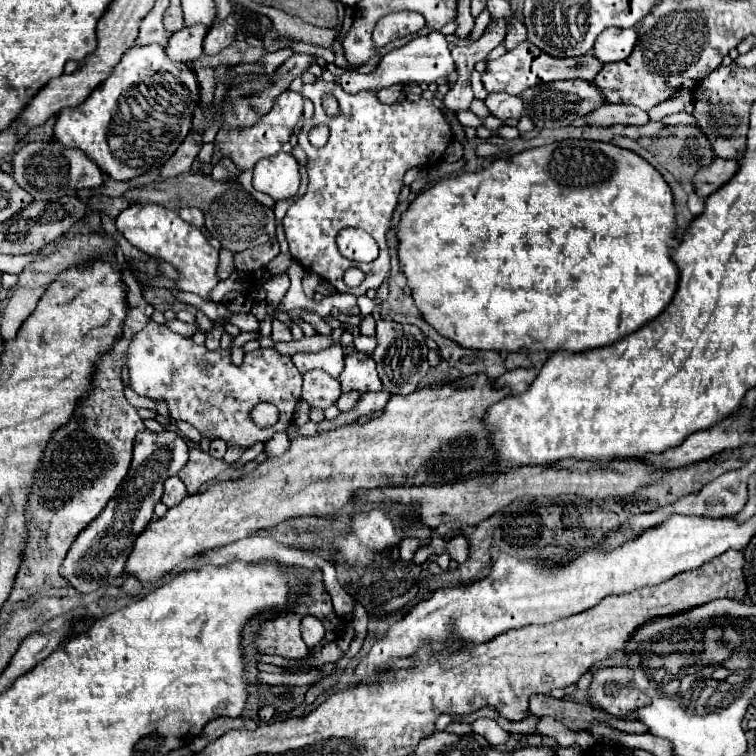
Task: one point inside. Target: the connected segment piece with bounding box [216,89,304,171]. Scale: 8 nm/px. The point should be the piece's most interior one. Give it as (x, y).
(246, 147)

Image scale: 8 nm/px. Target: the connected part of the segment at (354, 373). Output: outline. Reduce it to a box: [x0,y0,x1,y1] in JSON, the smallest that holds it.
[338,351,382,393]

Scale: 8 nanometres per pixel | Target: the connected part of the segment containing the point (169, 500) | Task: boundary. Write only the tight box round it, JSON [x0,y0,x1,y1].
[162,477,188,507]

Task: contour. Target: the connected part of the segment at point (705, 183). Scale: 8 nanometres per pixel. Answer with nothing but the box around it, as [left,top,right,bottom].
[692,159,738,197]

